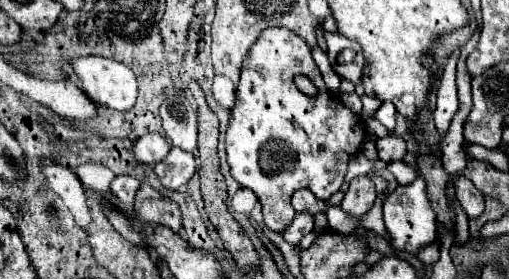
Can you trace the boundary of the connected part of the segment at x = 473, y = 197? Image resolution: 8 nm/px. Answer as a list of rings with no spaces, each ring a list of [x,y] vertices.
[[[456,177],[454,179],[454,189],[456,189],[456,199],[460,207],[466,211],[470,217],[478,217],[484,211],[484,197],[482,193],[474,187],[474,183],[466,177]]]

